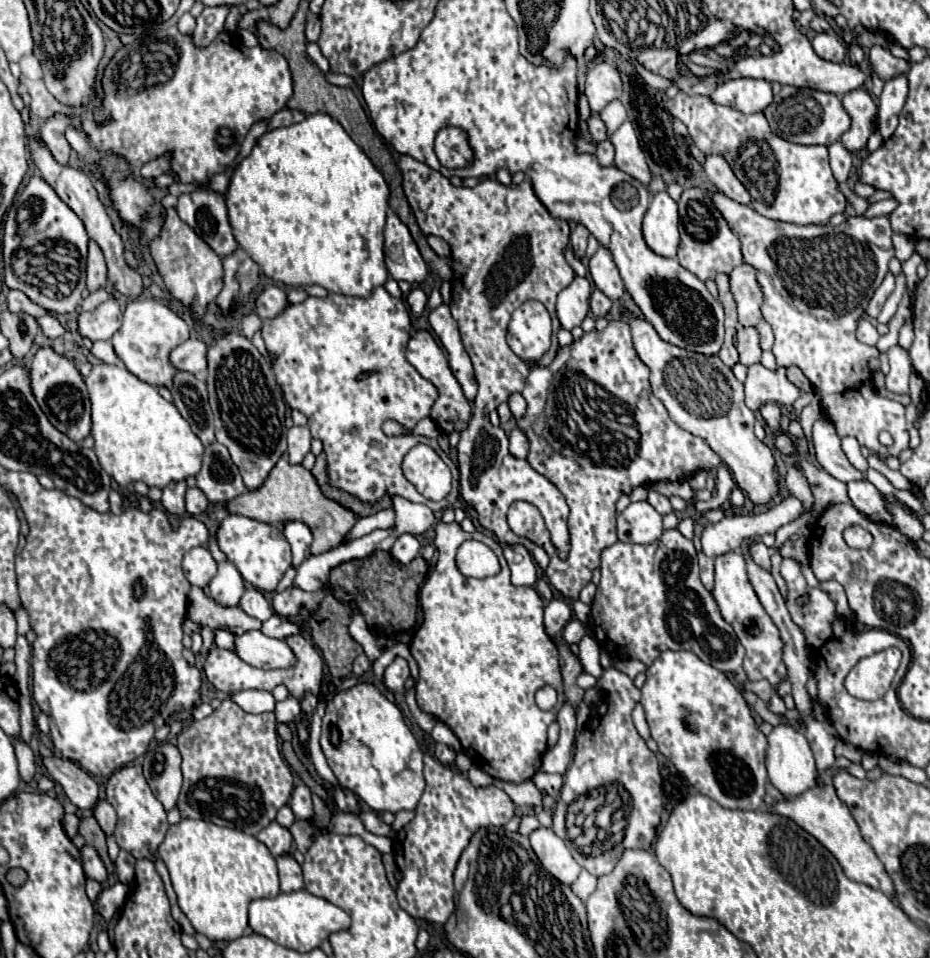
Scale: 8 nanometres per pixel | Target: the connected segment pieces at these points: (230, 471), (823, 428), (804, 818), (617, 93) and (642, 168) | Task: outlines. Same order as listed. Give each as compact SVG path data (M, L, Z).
M213 443L205 447L203 467L197 473L197 487L211 503L225 503L247 491L239 467L231 461L225 445Z
M821 419L813 425L813 445L815 445L817 461L835 479L845 481L845 483L855 481L855 479L865 479L865 475L857 471L843 455L841 437L837 435L835 427L827 419Z
M825 781L825 787L815 787L795 799L777 803L773 807L773 811L781 813L785 817L793 817L793 821L797 821L797 825L801 825L807 833L813 833L813 837L817 837L817 841L821 841L821 845L825 845L835 855L835 859L839 861L839 865L843 867L843 871L849 879L863 883L871 889L883 891L889 899L893 899L897 903L897 895L895 895L891 877L887 875L887 871L885 871L883 863L879 861L879 857L875 855L873 847L861 837L855 819L851 817L847 805L839 801L831 781Z
M597 61L597 65L587 73L585 95L589 97L589 105L593 113L599 113L607 103L619 99L623 93L621 75L615 65L607 61Z
M625 121L613 135L611 141L615 145L615 165L627 175L641 181L645 187L651 181L651 173L645 161L645 153L639 147L637 133L629 121Z

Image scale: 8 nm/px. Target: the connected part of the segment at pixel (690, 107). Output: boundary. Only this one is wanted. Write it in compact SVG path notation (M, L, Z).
M677 93L667 101L673 119L687 125L695 145L705 155L721 155L737 179L753 197L753 209L777 221L797 225L823 225L831 215L843 213L847 199L837 189L837 181L829 169L829 153L825 145L795 145L771 133L763 113L745 115L733 107L715 105L709 97L691 97Z

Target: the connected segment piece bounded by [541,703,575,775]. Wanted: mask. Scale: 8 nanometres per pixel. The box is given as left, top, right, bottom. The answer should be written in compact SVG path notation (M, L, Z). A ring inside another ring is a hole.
M565 703L561 707L557 721L561 725L559 741L555 743L553 749L549 749L543 755L541 771L563 775L567 771L569 761L571 761L571 749L573 749L573 741L575 741L575 713L573 713L573 707L569 703Z

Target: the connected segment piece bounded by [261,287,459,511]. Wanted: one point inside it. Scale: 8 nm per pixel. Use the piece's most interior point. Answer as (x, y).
(321, 345)

